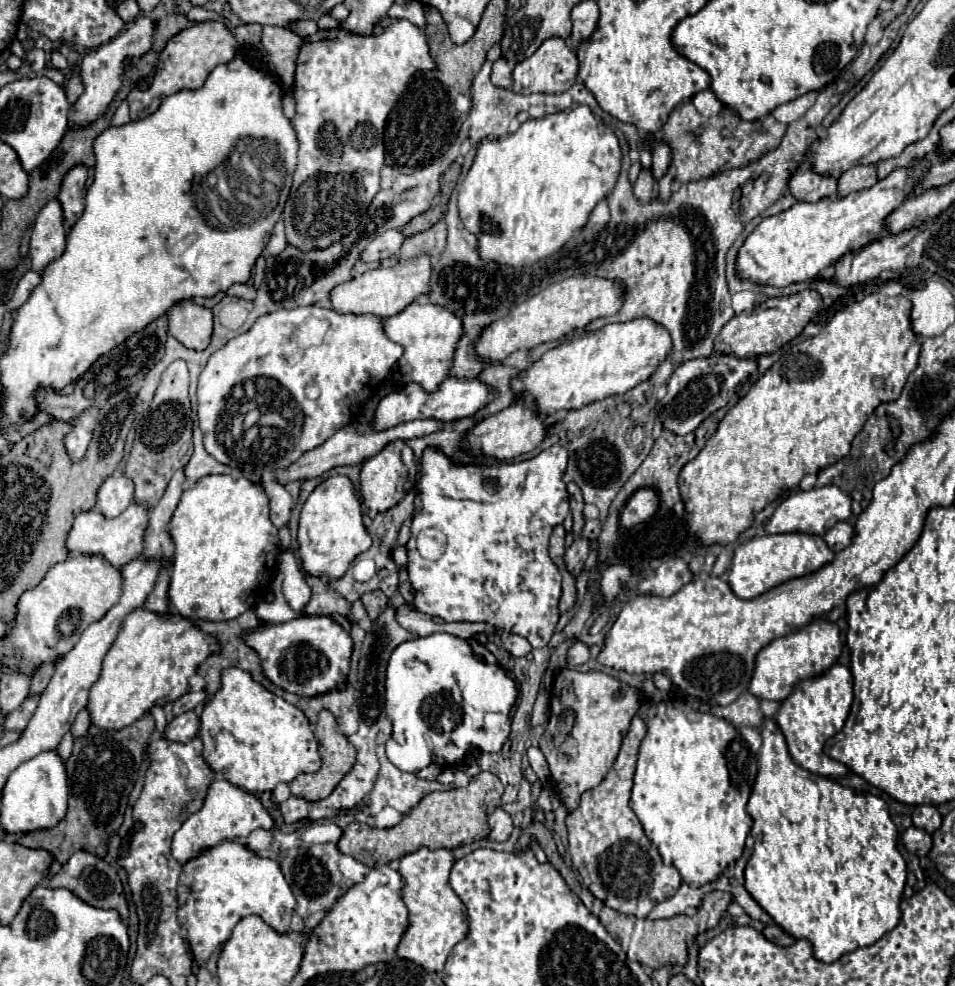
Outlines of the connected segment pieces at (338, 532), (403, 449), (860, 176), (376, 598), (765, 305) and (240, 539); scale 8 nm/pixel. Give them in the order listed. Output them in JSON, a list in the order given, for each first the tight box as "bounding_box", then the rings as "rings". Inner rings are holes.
[{"bounding_box":[298,476,372,580],"rings":[[[332,476],[324,480],[308,496],[300,512],[298,546],[302,568],[306,570],[306,574],[326,576],[330,580],[340,580],[346,574],[352,560],[372,546],[372,538],[368,536],[362,524],[360,502],[354,496],[354,488],[346,476]]]},{"bounding_box":[360,440,418,512],"rings":[[[402,440],[390,442],[380,454],[368,458],[362,464],[360,496],[362,496],[362,500],[364,500],[368,510],[386,512],[386,510],[390,510],[392,506],[396,506],[404,498],[404,494],[414,486],[416,476],[418,476],[418,464],[414,462],[412,448]]]},{"bounding_box":[838,166,876,196],"rings":[[[856,166],[848,172],[844,172],[838,180],[838,194],[848,196],[852,192],[866,190],[876,184],[876,168],[874,166]]]},{"bounding_box":[360,590,388,622],"rings":[[[374,590],[374,592],[364,592],[360,596],[360,602],[364,604],[368,618],[374,622],[378,618],[378,614],[384,610],[384,606],[388,604],[388,598],[380,590]]]},{"bounding_box":[714,290,822,358],"rings":[[[804,290],[794,296],[768,298],[760,306],[754,306],[752,310],[734,316],[718,334],[714,342],[714,352],[734,358],[754,358],[754,356],[776,352],[778,348],[782,348],[802,332],[802,328],[816,316],[820,306],[822,306],[822,298],[818,292],[812,290]]]},{"bounding_box":[168,476,278,622],"rings":[[[206,476],[198,484],[186,490],[180,498],[176,512],[172,514],[168,534],[174,542],[174,566],[170,576],[168,600],[172,608],[190,620],[224,622],[238,618],[246,610],[254,608],[268,592],[276,574],[278,558],[278,528],[272,526],[268,516],[268,498],[262,488],[246,478],[232,480],[230,476]]]}]

